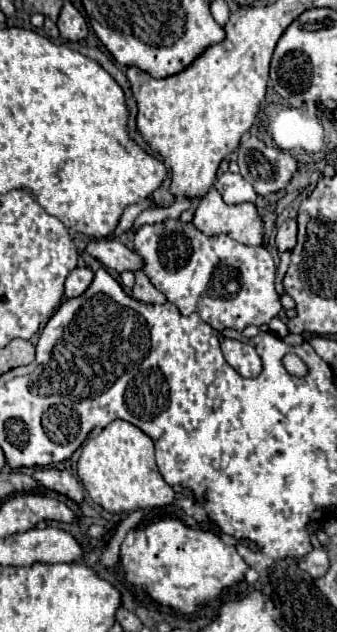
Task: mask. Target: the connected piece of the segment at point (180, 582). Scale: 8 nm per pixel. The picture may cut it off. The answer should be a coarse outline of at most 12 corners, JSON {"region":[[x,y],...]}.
{"region":[[181,520],[129,530],[129,584],[201,612],[249,570],[235,546]]}

